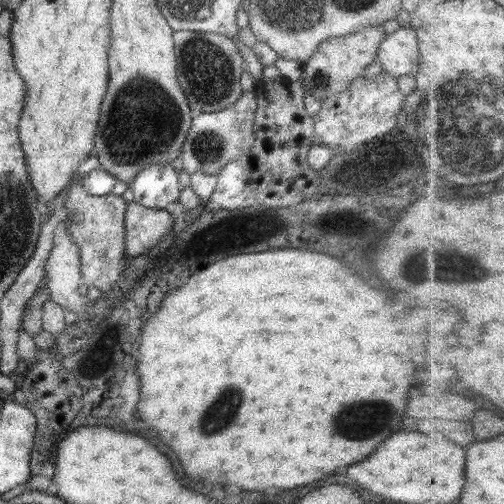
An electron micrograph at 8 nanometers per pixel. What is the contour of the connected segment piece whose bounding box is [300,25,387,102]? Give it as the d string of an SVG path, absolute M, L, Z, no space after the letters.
M366 25L352 34L322 41L314 56L302 65L303 74L300 80L305 94L312 94L324 102L328 97L346 91L350 83L362 75L366 66L377 60L378 48L386 35L382 27Z

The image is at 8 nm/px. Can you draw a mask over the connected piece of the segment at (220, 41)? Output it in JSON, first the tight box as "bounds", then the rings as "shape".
{"bounds":[173,30,243,112],"shape":[[[179,30],[173,31],[173,40],[178,62],[178,84],[187,95],[192,110],[218,112],[240,98],[243,94],[240,83],[243,58],[233,39],[214,32]]]}

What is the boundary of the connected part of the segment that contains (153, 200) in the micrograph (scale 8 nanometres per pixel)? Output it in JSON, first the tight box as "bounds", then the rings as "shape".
{"bounds":[131,165,183,209],"shape":[[[150,165],[140,169],[140,173],[131,182],[134,203],[141,204],[149,209],[164,209],[168,204],[178,201],[182,194],[183,187],[178,180],[178,172],[170,165]]]}

